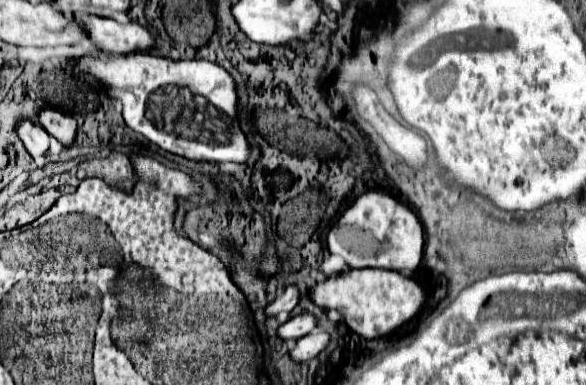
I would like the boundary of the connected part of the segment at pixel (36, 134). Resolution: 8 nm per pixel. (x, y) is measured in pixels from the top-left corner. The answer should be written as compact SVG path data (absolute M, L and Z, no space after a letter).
M24 119L16 125L16 131L32 157L46 155L46 151L50 147L50 135L38 123L30 123Z

